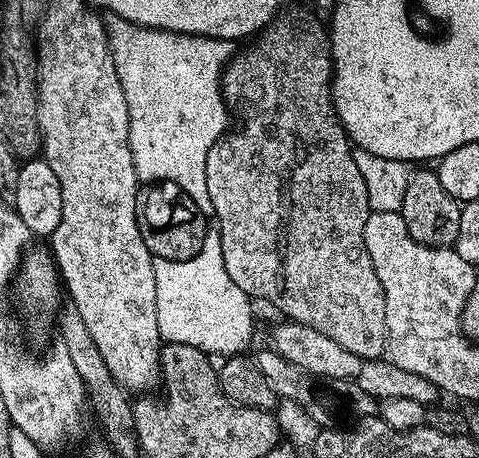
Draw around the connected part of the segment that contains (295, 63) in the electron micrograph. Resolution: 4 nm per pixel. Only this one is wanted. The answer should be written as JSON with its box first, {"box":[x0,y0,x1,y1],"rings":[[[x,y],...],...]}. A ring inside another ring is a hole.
{"box":[207,17,387,359],"rings":[[[297,17],[294,21],[284,19],[275,21],[250,44],[254,45],[241,58],[238,56],[232,62],[227,73],[227,89],[231,97],[233,92],[233,97],[237,100],[235,113],[236,116],[237,113],[241,116],[241,129],[234,128],[218,145],[211,147],[207,157],[207,195],[211,195],[212,216],[221,220],[219,232],[223,247],[223,263],[227,267],[227,275],[231,275],[231,283],[235,283],[239,291],[243,291],[258,302],[261,300],[274,305],[282,313],[280,315],[282,318],[297,321],[327,335],[327,339],[333,339],[335,343],[339,343],[339,347],[351,351],[356,357],[377,359],[387,349],[385,339],[387,303],[383,295],[383,283],[379,283],[379,275],[375,275],[375,267],[371,263],[371,255],[367,255],[363,239],[363,227],[367,227],[367,219],[371,212],[367,203],[367,183],[363,183],[363,175],[359,175],[359,167],[355,167],[354,146],[346,135],[343,123],[333,106],[333,51],[330,34],[326,30],[325,33],[321,30],[323,25],[320,20],[309,17],[308,19]]]}

